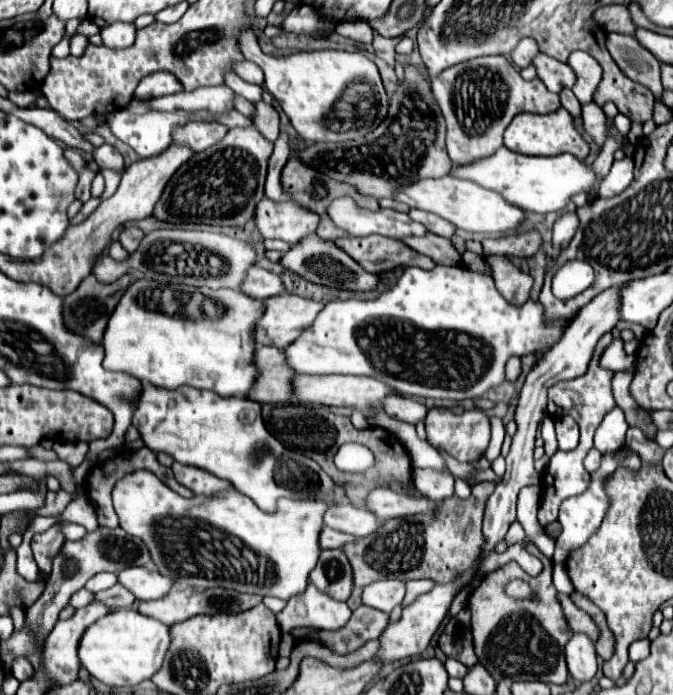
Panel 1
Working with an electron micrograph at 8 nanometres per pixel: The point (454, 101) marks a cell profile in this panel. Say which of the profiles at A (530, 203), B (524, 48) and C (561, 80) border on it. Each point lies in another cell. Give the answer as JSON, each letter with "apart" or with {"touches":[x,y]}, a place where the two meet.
{"A":{"touches":[477,158]},"B":{"touches":[514,63]},"C":{"touches":[546,85]}}

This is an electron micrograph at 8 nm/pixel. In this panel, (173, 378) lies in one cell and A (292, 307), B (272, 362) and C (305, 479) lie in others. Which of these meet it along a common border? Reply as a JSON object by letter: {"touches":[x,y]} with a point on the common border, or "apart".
{"A":{"touches":[256,321]},"B":{"touches":[255,369]},"C":{"touches":[194,388]}}

